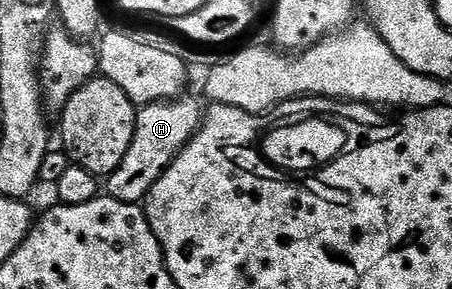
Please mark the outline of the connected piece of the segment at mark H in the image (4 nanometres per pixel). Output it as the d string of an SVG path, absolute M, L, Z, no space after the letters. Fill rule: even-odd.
M189 94L174 100L157 100L145 104L136 113L136 134L130 144L126 158L107 177L106 192L116 200L127 204L140 204L148 192L162 178L162 174L175 161L179 154L195 136L202 123L202 107Z

